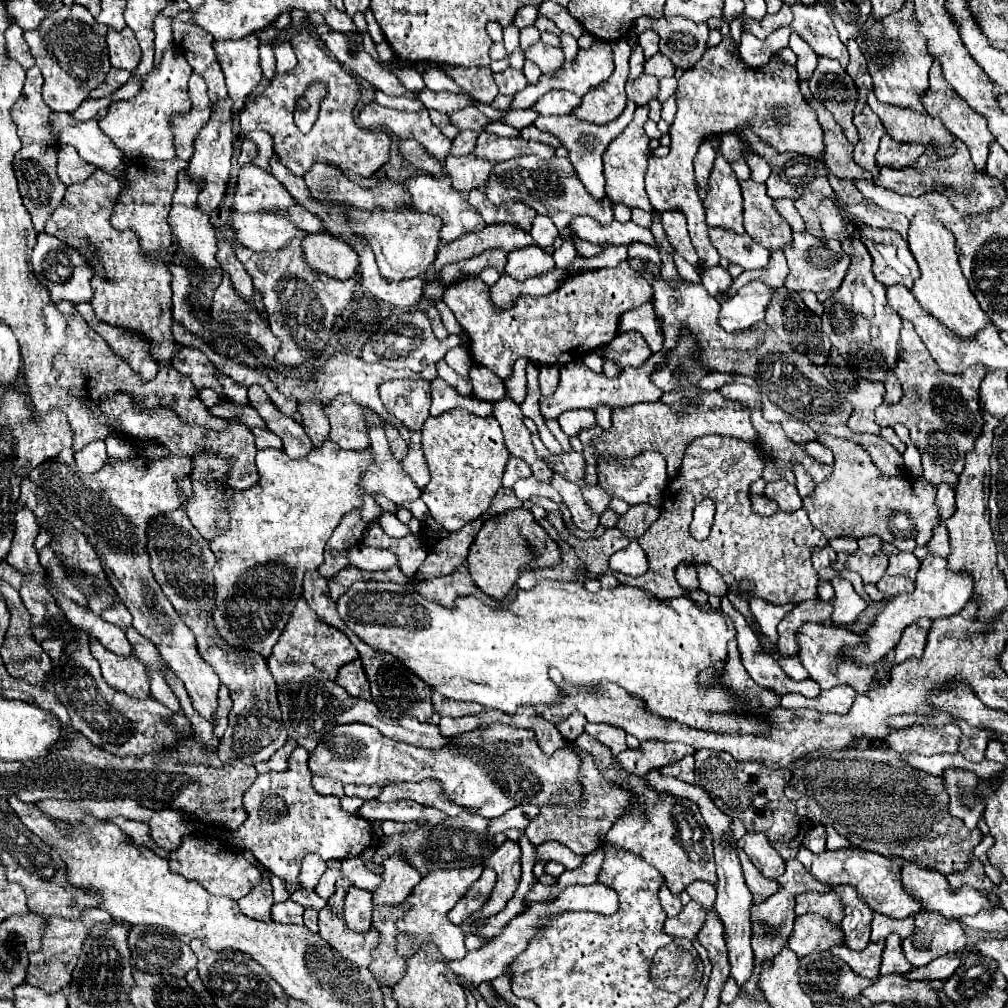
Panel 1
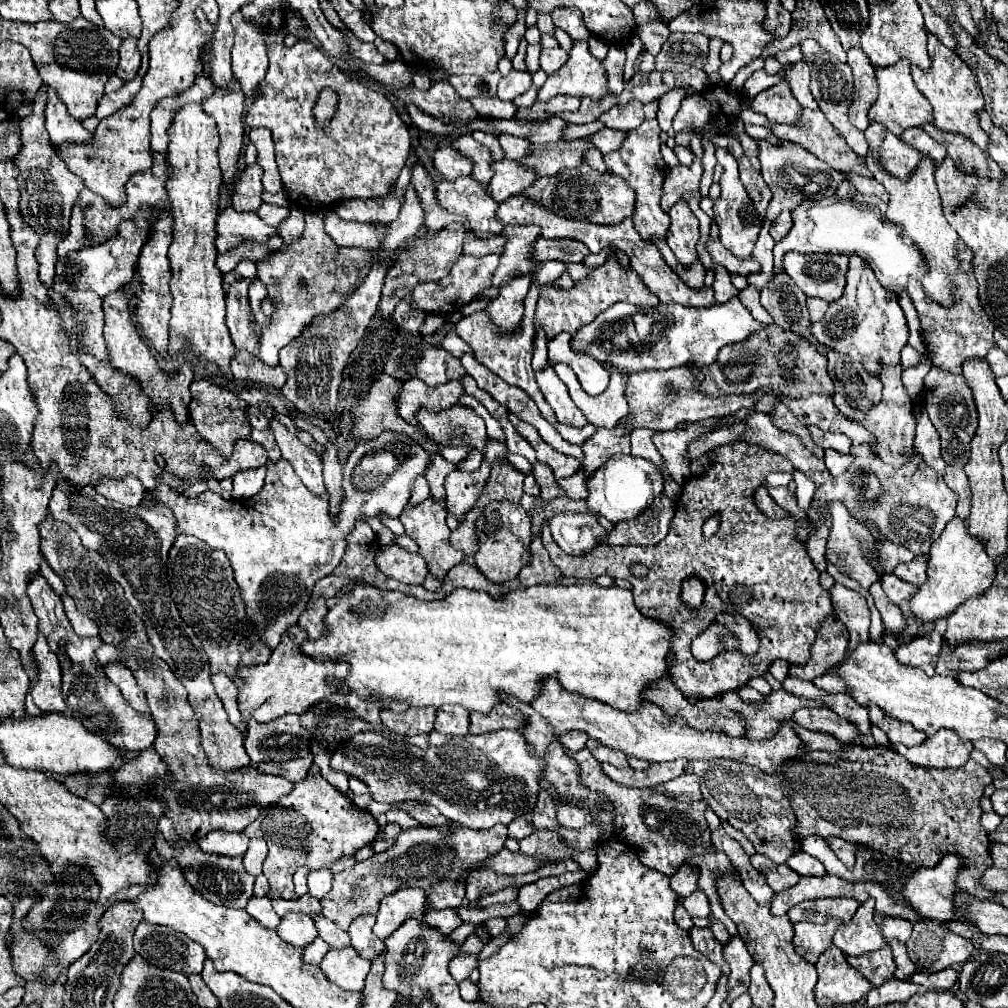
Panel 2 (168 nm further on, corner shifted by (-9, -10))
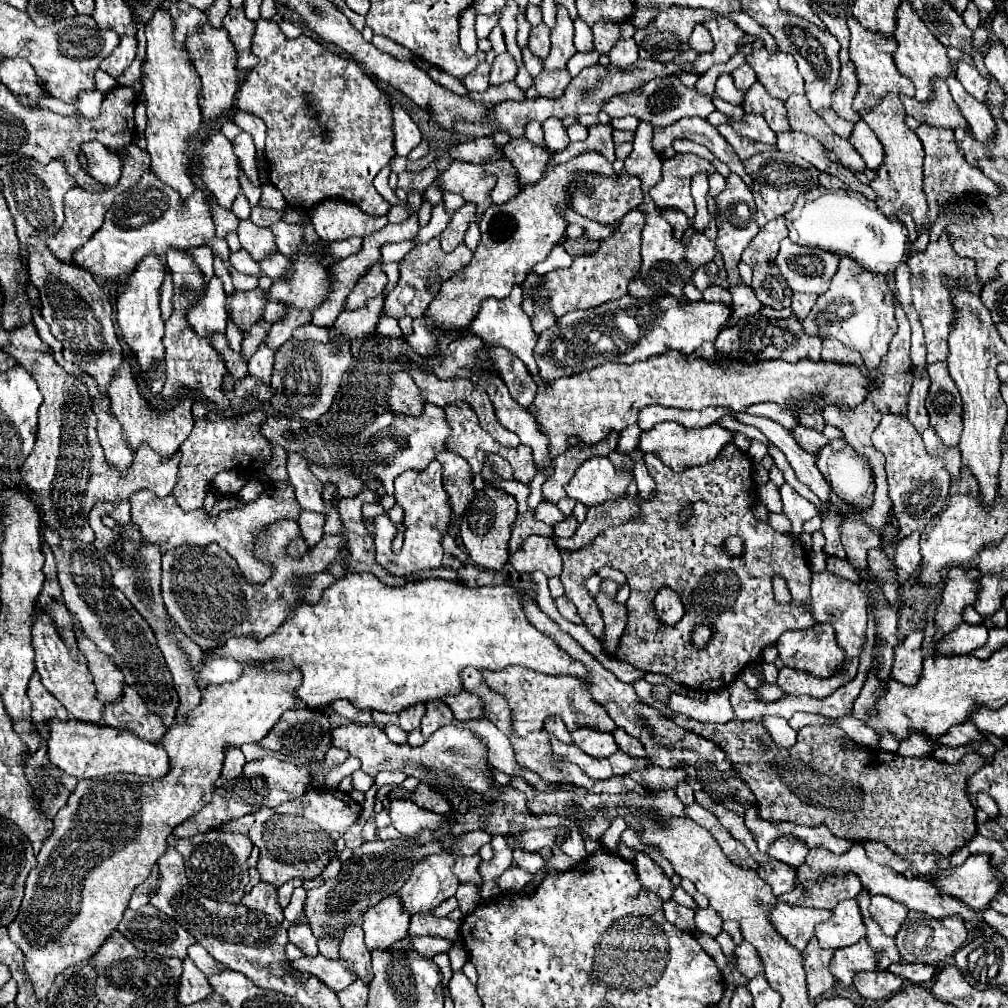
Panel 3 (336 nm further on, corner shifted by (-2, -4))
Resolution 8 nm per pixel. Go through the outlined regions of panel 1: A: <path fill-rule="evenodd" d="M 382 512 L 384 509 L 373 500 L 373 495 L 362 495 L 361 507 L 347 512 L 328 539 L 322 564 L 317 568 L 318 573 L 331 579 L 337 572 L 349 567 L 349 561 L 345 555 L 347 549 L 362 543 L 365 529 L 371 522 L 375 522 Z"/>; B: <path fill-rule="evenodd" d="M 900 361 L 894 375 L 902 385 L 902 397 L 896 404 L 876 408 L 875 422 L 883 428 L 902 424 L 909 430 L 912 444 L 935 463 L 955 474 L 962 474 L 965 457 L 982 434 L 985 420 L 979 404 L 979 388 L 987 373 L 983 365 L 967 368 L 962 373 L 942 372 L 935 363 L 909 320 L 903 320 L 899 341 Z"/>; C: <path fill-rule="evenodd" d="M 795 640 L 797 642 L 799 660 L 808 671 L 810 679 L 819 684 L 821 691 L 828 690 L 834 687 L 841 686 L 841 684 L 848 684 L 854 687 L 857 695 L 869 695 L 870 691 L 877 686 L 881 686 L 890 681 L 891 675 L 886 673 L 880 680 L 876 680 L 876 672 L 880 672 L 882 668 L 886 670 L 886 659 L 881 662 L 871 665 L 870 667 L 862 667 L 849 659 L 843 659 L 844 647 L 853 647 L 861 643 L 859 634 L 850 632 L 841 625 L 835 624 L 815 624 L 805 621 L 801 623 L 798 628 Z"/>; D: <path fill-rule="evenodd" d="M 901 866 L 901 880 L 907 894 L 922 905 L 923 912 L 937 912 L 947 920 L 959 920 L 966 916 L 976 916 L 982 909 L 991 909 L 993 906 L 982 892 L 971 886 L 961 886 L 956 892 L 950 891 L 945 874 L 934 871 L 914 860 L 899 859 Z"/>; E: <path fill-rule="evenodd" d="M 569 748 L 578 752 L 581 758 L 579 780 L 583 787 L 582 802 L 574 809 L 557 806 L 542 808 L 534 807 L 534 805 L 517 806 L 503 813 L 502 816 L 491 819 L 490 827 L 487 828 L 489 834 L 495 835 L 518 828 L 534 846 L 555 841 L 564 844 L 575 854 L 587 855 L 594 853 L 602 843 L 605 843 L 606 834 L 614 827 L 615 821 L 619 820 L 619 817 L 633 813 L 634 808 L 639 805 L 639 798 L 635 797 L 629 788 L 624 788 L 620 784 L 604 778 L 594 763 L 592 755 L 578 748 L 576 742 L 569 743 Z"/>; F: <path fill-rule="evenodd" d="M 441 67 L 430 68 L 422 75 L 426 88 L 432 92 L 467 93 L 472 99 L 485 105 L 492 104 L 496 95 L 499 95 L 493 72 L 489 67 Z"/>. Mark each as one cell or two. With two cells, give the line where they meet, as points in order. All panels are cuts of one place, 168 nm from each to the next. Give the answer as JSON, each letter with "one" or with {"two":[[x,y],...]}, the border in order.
{"A":"one","B":"one","C":"one","D":"one","E":{"two":[[539,808],[538,815],[526,825],[523,832]]},"F":{"two":[[442,68],[452,80],[463,92]]}}

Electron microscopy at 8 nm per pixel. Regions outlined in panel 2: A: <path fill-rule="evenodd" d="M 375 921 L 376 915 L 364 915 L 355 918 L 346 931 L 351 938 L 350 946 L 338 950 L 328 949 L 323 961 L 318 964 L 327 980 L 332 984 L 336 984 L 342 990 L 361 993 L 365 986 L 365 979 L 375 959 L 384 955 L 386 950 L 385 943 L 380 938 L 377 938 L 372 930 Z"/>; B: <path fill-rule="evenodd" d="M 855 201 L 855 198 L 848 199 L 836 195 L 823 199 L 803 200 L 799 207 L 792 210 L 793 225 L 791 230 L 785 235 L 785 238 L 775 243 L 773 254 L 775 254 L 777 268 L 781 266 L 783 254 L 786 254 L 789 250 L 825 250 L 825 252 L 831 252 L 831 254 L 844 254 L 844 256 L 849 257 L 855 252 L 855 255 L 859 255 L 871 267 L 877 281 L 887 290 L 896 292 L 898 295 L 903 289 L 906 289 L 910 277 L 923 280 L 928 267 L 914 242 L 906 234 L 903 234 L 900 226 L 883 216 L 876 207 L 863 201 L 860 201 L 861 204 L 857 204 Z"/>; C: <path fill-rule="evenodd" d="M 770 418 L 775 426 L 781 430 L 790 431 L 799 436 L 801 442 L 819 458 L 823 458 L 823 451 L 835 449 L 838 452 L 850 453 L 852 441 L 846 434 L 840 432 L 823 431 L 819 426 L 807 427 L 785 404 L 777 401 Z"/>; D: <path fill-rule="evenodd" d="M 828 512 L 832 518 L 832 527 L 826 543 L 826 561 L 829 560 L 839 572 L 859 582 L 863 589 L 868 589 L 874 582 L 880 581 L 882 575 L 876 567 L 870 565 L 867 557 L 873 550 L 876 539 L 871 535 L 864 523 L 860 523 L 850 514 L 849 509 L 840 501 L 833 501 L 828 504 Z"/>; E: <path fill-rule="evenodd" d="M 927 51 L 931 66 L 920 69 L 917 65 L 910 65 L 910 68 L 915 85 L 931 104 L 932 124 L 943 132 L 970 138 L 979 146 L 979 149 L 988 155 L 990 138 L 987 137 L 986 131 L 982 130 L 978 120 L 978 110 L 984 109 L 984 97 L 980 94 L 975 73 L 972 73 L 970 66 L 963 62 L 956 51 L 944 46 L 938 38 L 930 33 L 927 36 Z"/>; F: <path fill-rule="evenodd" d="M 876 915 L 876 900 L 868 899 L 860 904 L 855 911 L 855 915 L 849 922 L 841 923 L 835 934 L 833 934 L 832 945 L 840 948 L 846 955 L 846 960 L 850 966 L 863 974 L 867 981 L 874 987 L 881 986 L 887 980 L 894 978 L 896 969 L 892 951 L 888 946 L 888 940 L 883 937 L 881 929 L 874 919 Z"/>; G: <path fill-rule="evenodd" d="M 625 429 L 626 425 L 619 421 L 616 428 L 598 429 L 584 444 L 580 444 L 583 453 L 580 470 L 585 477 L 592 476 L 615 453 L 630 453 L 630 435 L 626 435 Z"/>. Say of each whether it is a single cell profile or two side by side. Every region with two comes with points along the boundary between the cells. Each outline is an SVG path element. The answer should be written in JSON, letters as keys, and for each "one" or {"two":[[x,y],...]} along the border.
{"A":{"two":[[350,946],[360,957],[363,957],[372,964]]},"B":"one","C":{"two":[[809,427],[808,430],[812,441],[822,451]]},"D":"one","E":"one","F":{"two":[[887,945],[858,955],[848,953],[846,955]]},"G":"one"}

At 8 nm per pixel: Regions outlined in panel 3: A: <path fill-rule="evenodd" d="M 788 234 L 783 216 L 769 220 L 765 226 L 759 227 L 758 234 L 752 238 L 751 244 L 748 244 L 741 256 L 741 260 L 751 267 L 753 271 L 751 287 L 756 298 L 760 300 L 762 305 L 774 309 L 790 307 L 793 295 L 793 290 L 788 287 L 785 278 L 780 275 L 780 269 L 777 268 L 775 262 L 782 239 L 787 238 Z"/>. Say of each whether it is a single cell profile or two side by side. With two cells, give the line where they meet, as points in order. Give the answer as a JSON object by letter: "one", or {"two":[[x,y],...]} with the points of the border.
{"A":"one"}

